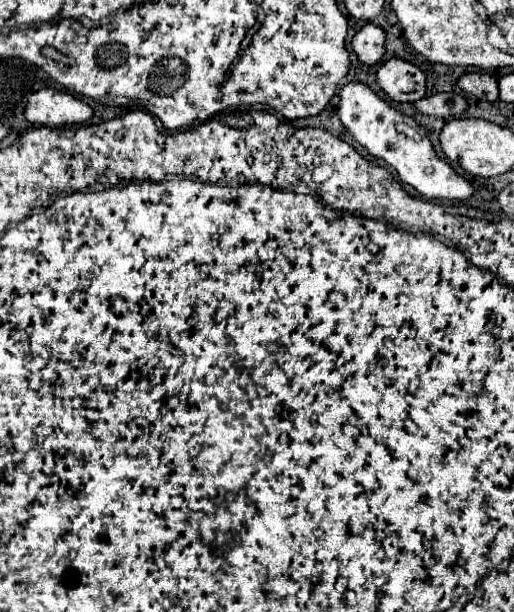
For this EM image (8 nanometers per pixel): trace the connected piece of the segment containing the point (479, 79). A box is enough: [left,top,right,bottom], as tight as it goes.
[458,73,498,101]

